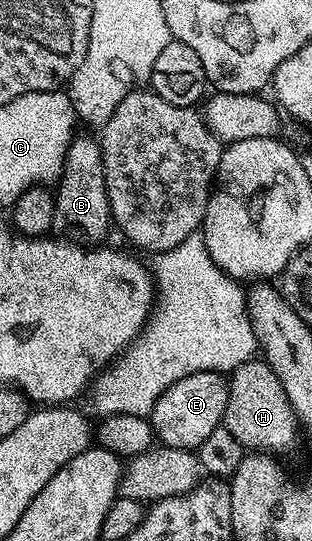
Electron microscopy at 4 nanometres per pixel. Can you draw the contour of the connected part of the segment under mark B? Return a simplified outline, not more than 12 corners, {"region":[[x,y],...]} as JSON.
{"region":[[73,138],[55,229],[100,244],[113,229],[99,141]]}

